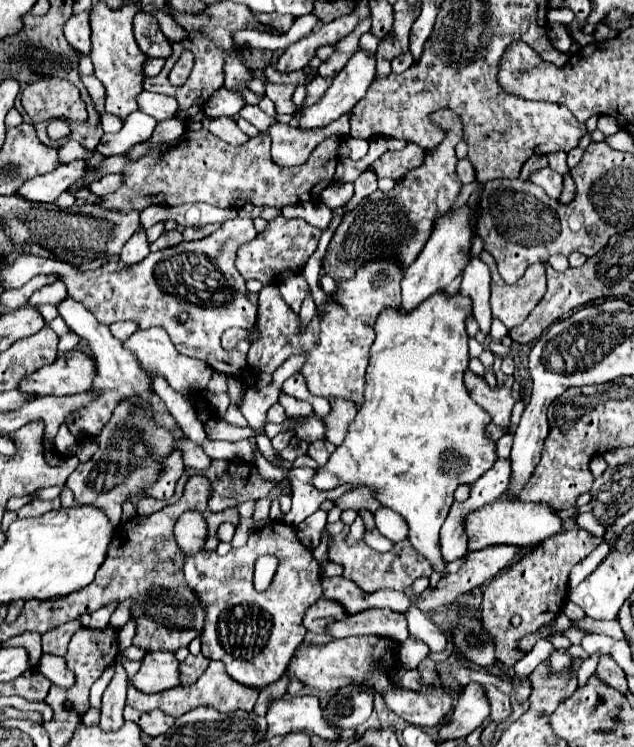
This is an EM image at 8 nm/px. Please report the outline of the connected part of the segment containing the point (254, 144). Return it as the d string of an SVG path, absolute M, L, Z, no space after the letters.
M184 131L176 141L154 147L154 149L146 151L132 165L126 165L122 169L122 185L114 193L108 193L108 195L100 197L98 207L128 213L128 211L142 211L150 205L170 205L172 207L172 205L198 203L198 201L204 201L204 203L212 205L214 193L226 197L224 207L234 207L234 209L240 209L244 203L268 205L268 207L280 209L284 205L292 205L292 203L300 203L300 201L316 201L316 199L320 199L320 193L334 183L334 173L336 173L336 165L338 165L338 153L336 153L338 145L340 145L338 137L328 137L326 141L322 141L312 151L308 163L304 163L300 167L280 167L272 161L270 153L271 138L268 135L258 135L254 139L250 139L248 143L244 143L240 147L240 155L242 155L242 163L240 163L238 153L228 155L230 149L234 149L234 147L226 145L216 135L212 135L208 131Z

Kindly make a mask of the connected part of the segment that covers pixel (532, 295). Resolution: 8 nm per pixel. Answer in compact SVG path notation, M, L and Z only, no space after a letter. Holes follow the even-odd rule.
M488 251L480 253L480 259L490 267L492 273L492 317L500 319L508 329L520 325L530 311L536 307L536 303L542 299L546 291L546 269L544 265L532 265L526 269L522 279L518 279L514 285L506 285L498 271L492 255ZM508 303L508 311L504 311L502 305Z

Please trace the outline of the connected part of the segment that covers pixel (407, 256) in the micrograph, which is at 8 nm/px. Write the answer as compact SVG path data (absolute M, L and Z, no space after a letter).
M448 109L432 113L432 119L446 131L444 141L436 149L428 151L424 163L418 169L408 171L408 175L404 175L396 183L394 191L376 191L364 197L360 205L352 213L348 213L334 231L334 237L328 245L328 253L322 263L324 271L334 281L350 279L358 265L364 265L366 261L378 257L396 257L404 267L408 267L424 249L424 243L432 233L434 221L444 215L456 201L462 183L456 175L454 147L462 137L462 123L458 115Z

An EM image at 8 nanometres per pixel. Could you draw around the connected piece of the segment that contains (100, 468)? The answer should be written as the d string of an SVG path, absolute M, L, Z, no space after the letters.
M120 403L96 439L96 455L88 463L80 463L74 469L66 481L66 487L72 489L80 505L100 507L108 515L108 521L118 525L122 519L122 501L142 495L142 487L158 479L160 461L174 449L170 437L172 435L168 435L168 431L154 425L144 407Z

